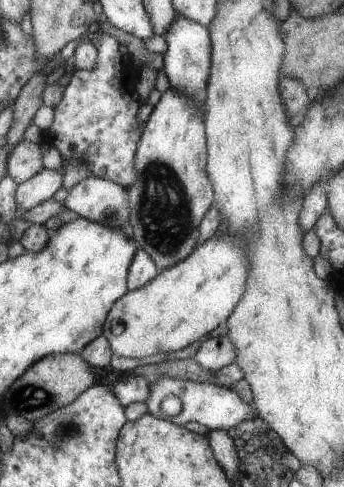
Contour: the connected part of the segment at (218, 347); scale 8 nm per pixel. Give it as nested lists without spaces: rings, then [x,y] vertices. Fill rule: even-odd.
[[[221,334],[203,342],[194,358],[200,366],[216,372],[229,364],[235,364],[236,357],[234,341],[227,334]]]

